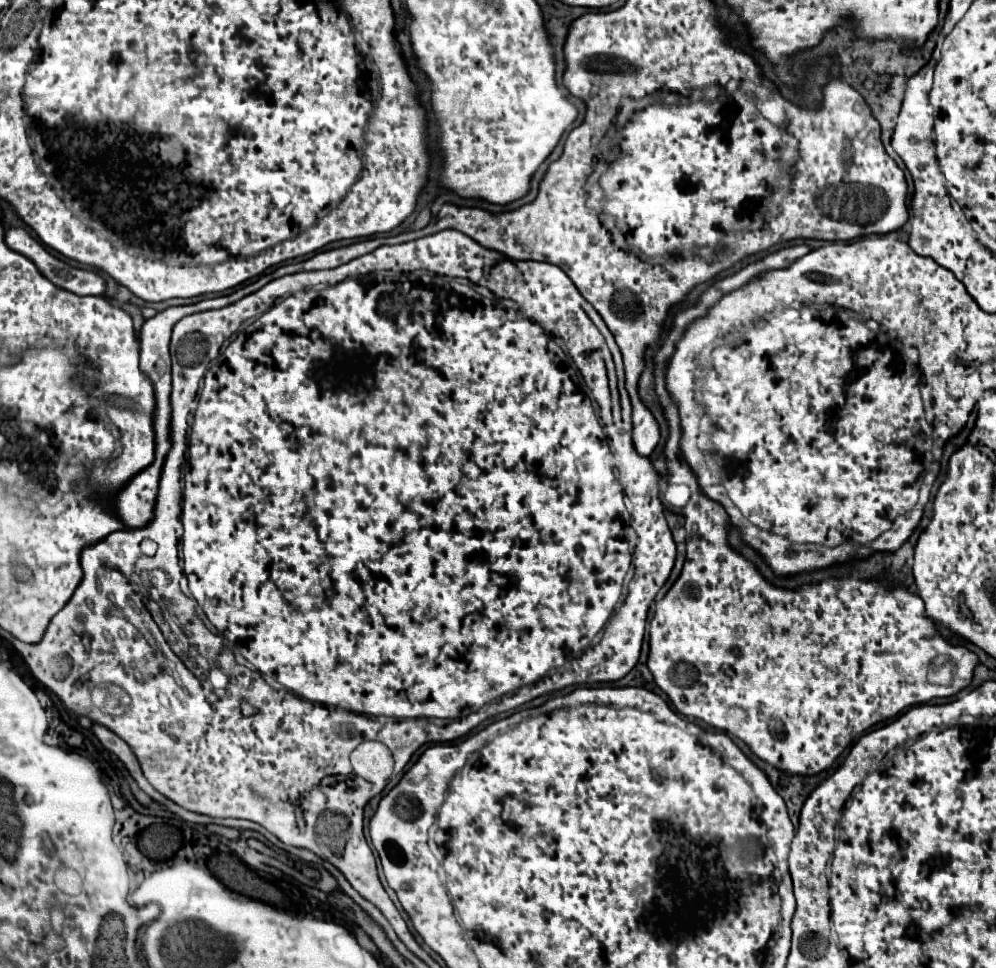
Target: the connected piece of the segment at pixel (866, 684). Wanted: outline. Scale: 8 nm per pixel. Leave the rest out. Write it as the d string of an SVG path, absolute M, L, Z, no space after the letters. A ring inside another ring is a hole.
M698 488L696 494L692 492L692 498L684 510L684 518L690 520L694 526L694 536L690 538L690 542L686 542L686 562L682 568L680 578L674 582L674 586L668 590L668 594L656 602L656 614L652 618L650 624L650 656L648 656L648 668L654 676L654 682L658 684L660 690L664 690L674 708L690 718L698 718L718 730L726 730L732 732L734 736L738 736L740 740L744 740L752 752L766 760L768 764L772 764L778 770L790 772L790 774L818 774L826 768L832 766L832 762L846 750L846 746L858 738L862 732L866 732L868 728L872 728L878 722L886 722L886 720L898 716L904 708L916 706L916 704L924 704L928 700L934 698L948 698L958 694L962 688L966 688L972 680L972 670L978 664L976 654L968 652L964 646L954 646L950 642L946 642L934 624L930 624L930 620L924 618L924 604L922 598L918 598L916 594L910 594L908 590L904 590L902 586L896 588L886 588L888 584L884 582L864 582L864 580L856 580L854 576L844 576L838 580L828 580L822 582L818 586L804 586L802 590L784 590L784 588L776 588L774 584L768 584L758 570L752 566L752 562L744 560L740 554L732 552L732 548L726 544L726 534L728 534L728 514L724 512L724 508L706 498ZM938 656L948 658L948 662L952 664L950 670L950 678L948 682L936 682L930 680L930 668L934 664L934 660ZM722 666L730 666L732 676L728 676L724 672Z

